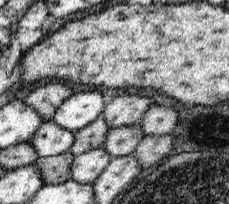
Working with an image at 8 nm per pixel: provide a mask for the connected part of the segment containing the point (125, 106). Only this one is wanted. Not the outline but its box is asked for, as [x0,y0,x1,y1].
[101,96,152,129]

